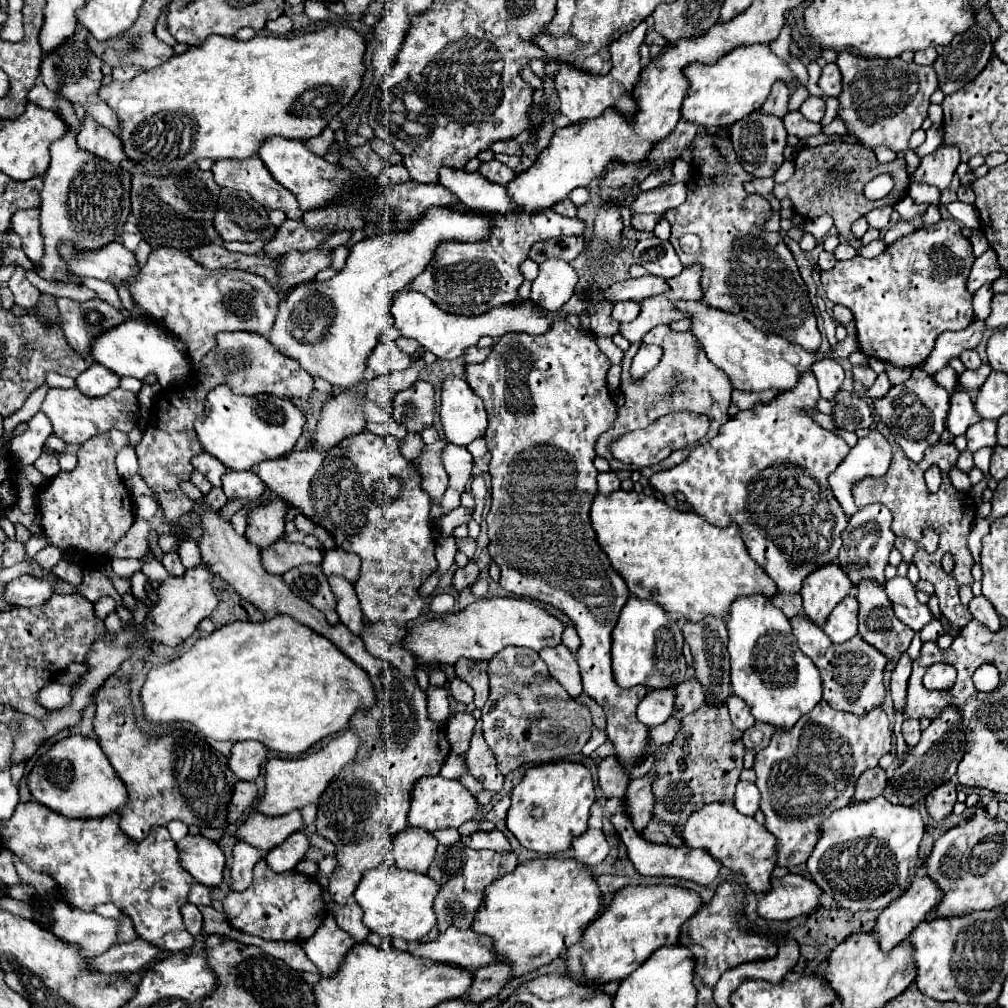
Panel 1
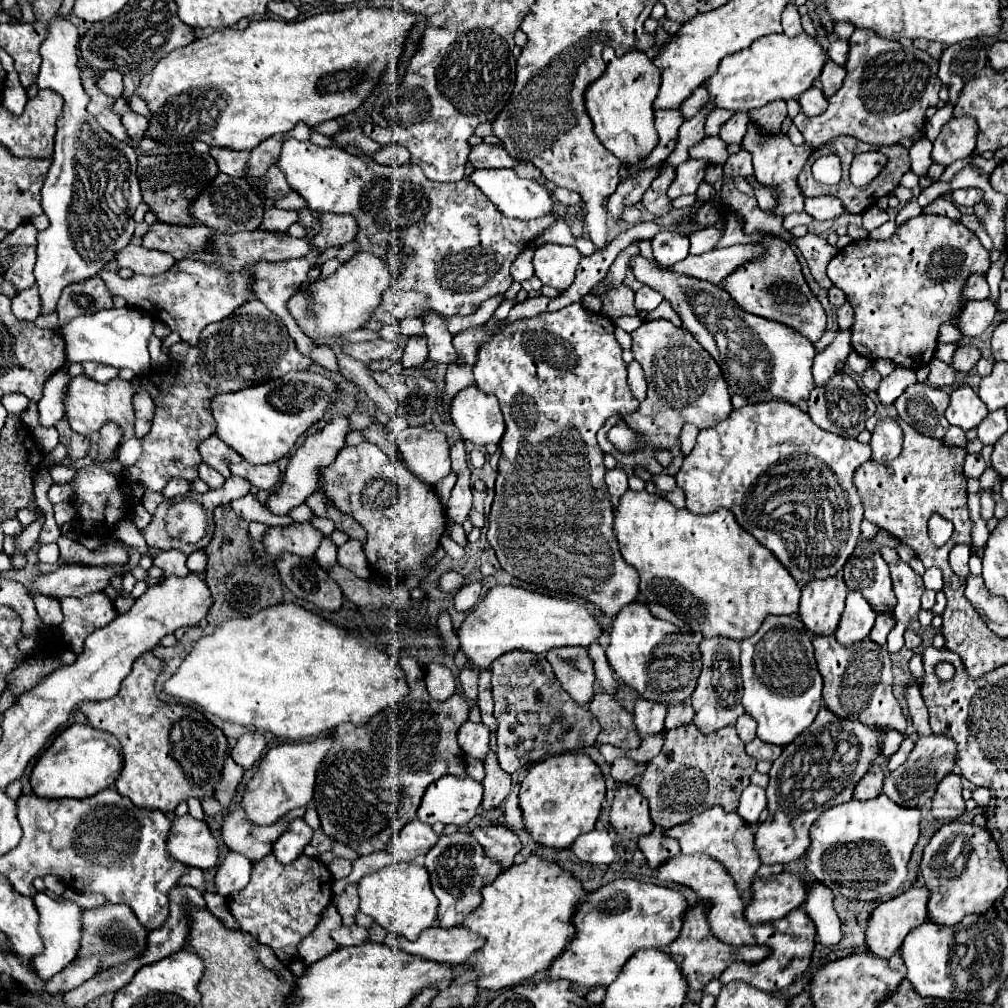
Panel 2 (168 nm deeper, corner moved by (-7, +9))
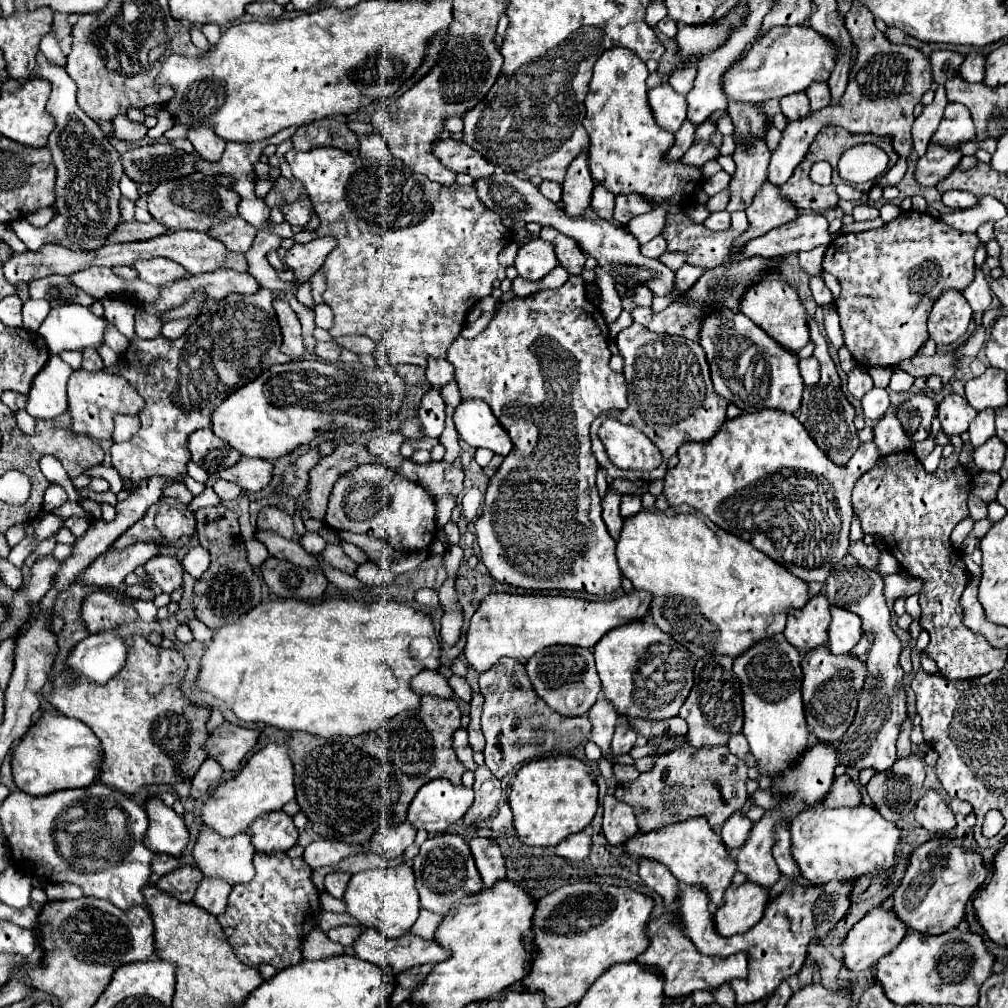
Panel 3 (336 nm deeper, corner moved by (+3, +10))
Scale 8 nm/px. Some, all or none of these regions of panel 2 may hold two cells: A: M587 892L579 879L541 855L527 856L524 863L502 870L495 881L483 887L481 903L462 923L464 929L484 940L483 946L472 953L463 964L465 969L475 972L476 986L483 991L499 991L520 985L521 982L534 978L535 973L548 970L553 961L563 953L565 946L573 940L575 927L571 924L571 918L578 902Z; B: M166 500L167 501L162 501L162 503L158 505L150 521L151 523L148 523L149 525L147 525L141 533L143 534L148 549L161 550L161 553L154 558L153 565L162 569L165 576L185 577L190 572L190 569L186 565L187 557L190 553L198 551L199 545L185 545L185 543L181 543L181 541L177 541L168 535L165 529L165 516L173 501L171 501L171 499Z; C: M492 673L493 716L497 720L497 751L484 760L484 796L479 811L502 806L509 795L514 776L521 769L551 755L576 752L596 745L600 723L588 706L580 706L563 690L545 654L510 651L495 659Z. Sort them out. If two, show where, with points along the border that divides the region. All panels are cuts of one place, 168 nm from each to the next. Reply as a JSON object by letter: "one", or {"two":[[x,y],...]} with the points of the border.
{"A":"one","B":{"two":[[161,551],[177,548],[187,555]]},"C":{"two":[[496,753],[498,764],[513,776]]}}

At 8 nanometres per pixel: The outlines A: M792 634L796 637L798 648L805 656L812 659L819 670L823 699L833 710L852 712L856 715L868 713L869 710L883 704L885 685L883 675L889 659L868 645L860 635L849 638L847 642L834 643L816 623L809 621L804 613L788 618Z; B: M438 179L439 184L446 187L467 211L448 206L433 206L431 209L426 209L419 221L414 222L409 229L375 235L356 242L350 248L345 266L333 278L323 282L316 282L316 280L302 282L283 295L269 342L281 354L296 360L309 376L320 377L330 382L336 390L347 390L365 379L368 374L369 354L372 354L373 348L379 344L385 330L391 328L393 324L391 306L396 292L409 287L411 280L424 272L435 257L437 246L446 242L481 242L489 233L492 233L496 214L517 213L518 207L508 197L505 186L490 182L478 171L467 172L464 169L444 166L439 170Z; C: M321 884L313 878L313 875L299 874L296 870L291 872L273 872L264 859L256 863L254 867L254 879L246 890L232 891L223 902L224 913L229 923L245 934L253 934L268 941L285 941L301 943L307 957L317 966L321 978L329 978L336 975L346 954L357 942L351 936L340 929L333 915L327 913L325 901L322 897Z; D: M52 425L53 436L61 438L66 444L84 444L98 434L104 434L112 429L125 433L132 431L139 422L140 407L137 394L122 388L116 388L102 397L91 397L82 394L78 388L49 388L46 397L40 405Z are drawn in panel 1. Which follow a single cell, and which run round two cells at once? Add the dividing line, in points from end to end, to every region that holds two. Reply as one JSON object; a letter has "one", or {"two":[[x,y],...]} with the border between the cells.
{"A":"one","B":{"two":[[467,211],[479,210],[495,214]]},"C":{"two":[[327,913],[311,936],[301,943]]},"D":"one"}

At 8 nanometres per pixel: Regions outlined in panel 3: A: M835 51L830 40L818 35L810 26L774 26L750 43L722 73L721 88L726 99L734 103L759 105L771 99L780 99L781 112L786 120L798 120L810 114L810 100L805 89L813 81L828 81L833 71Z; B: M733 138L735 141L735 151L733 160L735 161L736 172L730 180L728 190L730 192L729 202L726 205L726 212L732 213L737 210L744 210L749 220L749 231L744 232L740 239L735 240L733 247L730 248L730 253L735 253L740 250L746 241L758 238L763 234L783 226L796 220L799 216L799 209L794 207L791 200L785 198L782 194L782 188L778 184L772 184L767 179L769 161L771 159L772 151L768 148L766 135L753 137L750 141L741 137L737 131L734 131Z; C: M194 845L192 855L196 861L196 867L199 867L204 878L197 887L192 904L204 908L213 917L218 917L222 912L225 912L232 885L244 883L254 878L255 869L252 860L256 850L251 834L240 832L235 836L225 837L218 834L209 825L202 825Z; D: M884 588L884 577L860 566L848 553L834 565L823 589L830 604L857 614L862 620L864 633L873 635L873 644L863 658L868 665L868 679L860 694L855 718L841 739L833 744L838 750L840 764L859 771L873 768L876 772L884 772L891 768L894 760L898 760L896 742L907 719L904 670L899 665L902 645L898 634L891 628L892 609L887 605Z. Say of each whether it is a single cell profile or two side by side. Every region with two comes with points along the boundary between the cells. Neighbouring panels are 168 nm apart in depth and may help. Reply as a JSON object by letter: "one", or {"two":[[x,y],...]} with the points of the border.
{"A":{"two":[[804,91],[796,91],[780,99]]},"B":{"two":[[766,178],[761,183],[746,210]]},"C":{"two":[[204,876],[210,874],[223,876],[232,884]]},"D":"one"}

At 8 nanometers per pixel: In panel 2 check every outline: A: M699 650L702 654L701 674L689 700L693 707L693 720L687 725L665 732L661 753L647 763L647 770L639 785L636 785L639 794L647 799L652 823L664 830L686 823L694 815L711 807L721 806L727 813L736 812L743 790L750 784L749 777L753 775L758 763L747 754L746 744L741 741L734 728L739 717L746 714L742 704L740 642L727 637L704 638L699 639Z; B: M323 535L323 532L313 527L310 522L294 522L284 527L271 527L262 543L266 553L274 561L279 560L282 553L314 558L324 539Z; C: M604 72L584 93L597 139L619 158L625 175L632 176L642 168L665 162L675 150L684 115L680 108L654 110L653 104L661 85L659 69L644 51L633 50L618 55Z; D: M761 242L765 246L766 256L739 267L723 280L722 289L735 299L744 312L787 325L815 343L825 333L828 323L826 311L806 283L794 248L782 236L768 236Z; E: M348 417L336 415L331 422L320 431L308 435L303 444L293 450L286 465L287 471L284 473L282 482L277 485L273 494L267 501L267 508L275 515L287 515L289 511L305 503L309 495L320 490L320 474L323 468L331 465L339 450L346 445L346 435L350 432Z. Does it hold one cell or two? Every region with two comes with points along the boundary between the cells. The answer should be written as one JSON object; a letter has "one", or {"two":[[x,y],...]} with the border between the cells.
{"A":{"two":[[692,721],[705,734],[724,726],[733,726]]},"B":"one","C":{"two":[[654,110],[653,126],[658,142],[646,157],[642,157],[623,169]]},"D":"one","E":"one"}

